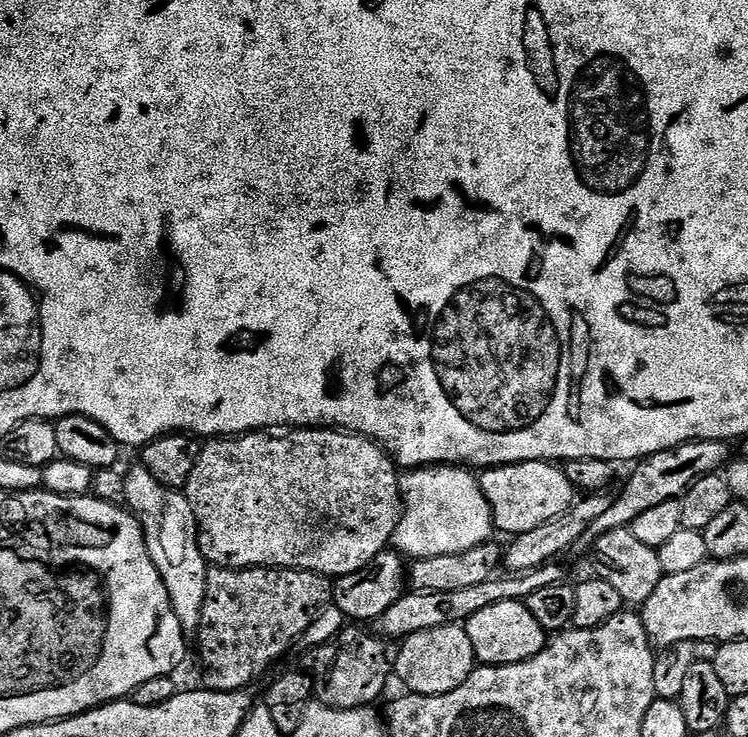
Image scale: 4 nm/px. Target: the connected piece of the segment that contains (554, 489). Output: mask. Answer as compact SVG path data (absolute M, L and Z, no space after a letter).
M524 460L520 464L502 464L499 468L487 469L479 477L480 489L492 511L492 523L497 529L509 532L515 538L558 518L572 507L578 493L572 487L570 478L566 478L563 467L546 460Z

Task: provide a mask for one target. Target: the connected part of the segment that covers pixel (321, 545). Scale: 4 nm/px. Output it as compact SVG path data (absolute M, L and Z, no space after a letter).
M301 428L299 430L288 430L283 434L276 434L271 440L267 431L261 430L258 432L250 432L242 436L230 436L227 438L212 438L207 441L200 449L200 457L194 466L194 474L190 474L188 479L188 487L186 495L190 506L196 515L196 524L200 527L200 549L204 555L204 559L208 561L209 565L217 568L301 568L307 572L317 572L320 576L335 578L337 576L345 576L346 574L354 574L354 570L362 570L362 566L366 566L366 562L370 562L375 556L385 551L391 545L392 535L400 521L400 514L402 511L402 497L400 494L400 476L398 475L397 465L394 463L391 456L376 443L375 440L369 440L366 436L357 436L350 432L343 430L333 430L331 428Z

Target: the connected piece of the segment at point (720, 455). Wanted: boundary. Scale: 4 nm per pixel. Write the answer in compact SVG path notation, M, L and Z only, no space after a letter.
M691 440L644 457L633 467L636 469L629 474L624 489L614 496L610 510L606 510L602 518L594 518L594 522L586 530L583 543L591 546L602 534L631 526L634 518L640 517L645 510L659 506L662 502L679 500L698 478L719 473L729 463L728 448L730 444L726 440Z

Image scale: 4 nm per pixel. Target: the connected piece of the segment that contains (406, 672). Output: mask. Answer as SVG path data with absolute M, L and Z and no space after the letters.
M464 624L450 626L434 626L434 630L418 630L418 634L410 634L405 640L399 641L394 652L394 676L405 684L409 693L418 696L441 696L450 694L450 690L458 690L466 678L476 671L478 661L474 654L474 646L470 643L470 634L466 634Z

